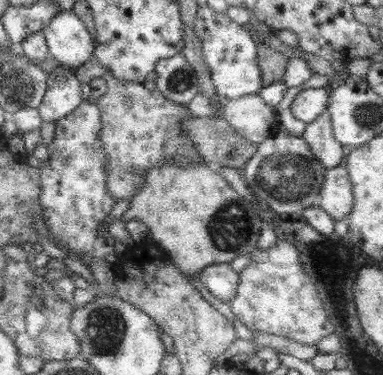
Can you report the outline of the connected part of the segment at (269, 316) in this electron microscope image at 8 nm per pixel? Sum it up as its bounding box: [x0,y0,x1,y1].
[226,238,333,345]

